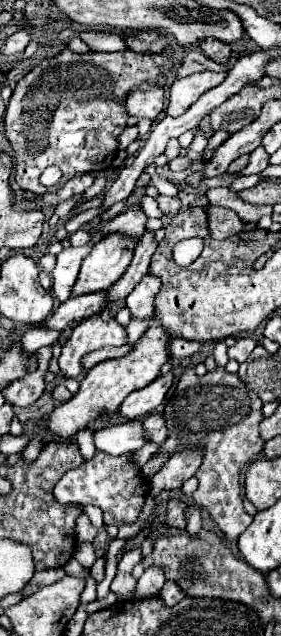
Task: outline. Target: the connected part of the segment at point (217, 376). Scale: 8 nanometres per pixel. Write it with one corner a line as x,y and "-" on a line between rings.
216,367
214,371
208,371
204,377
198,377
194,369
186,369
174,389
174,395
164,407
164,419
166,419
166,429
168,429
168,439
162,443
160,451
154,453
158,455
174,455
178,451
184,451
186,447
198,447
202,451
202,465
196,471
198,479
198,491
194,493
194,503
202,505
218,523
220,531
230,539
236,541
240,533
252,523
252,517
244,513
242,507
242,495
240,495
240,471
256,461
262,455
262,445
264,441
258,435
258,423
262,421
262,401
254,391
248,391
246,385
238,379
238,375
230,375
226,369

